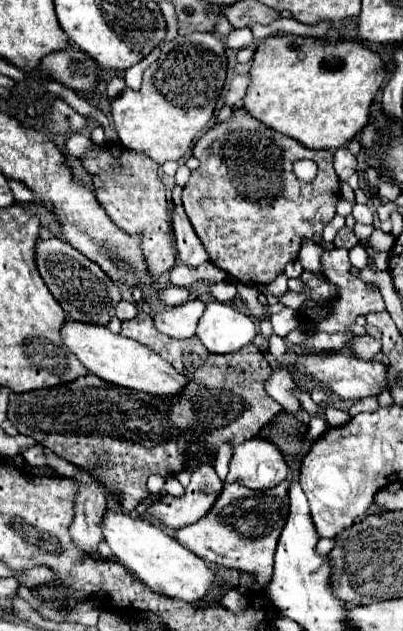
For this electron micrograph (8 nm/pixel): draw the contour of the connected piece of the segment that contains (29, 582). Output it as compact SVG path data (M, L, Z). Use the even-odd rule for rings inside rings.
M36 565L28 571L18 571L16 579L20 583L24 583L26 587L38 587L38 585L58 585L58 577L56 573L46 567L46 565Z

